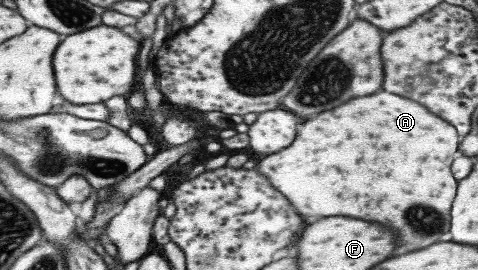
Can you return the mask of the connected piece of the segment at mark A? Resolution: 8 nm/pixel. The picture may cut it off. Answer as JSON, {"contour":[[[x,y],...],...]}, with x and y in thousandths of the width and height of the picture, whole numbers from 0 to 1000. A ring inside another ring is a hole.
{"contour":[[[785,341],[718,378],[718,393],[701,393],[634,452],[600,548],[542,593],[542,644],[550,644],[630,800],[759,807],[831,852],[835,911],[885,919],[914,896],[918,874],[939,852],[939,763],[952,726],[952,667],[939,637],[939,607],[960,507],[948,467],[881,385],[814,341]]]}

